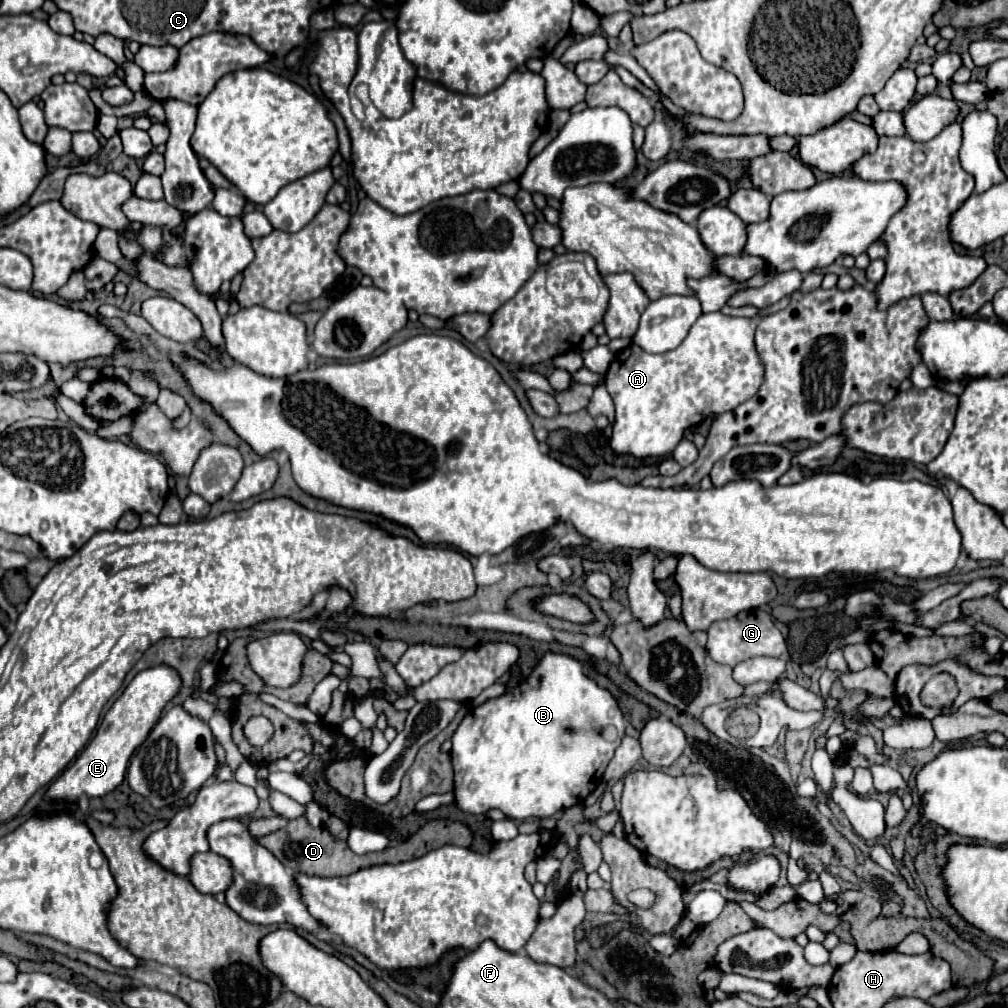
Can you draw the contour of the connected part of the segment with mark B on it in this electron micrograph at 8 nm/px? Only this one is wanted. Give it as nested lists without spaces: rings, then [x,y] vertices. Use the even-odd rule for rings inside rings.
[[[549,652],[549,654],[545,654],[545,658],[539,662],[539,666],[535,668],[535,672],[527,680],[523,680],[509,694],[503,694],[499,698],[491,698],[485,704],[477,706],[477,708],[471,708],[469,714],[459,724],[459,728],[455,730],[455,734],[451,738],[451,742],[453,742],[451,760],[453,760],[453,770],[455,770],[455,790],[453,790],[455,802],[457,802],[457,806],[463,812],[471,812],[471,814],[485,814],[485,812],[497,808],[507,818],[517,820],[517,822],[523,822],[523,820],[529,820],[529,818],[549,818],[549,816],[557,814],[559,810],[567,810],[573,804],[583,802],[587,798],[587,794],[589,794],[589,786],[591,786],[591,790],[595,790],[595,786],[599,784],[599,780],[601,780],[601,776],[605,772],[603,766],[607,766],[611,762],[617,746],[621,744],[623,734],[625,734],[625,720],[623,720],[623,714],[621,714],[615,698],[607,690],[599,688],[591,678],[587,678],[583,674],[581,662],[577,662],[575,658],[565,656],[565,654],[553,654],[553,652]],[[607,728],[613,728],[613,732],[611,732],[613,736],[611,738],[609,736],[605,738],[605,734],[603,734],[603,730],[607,730]]]

